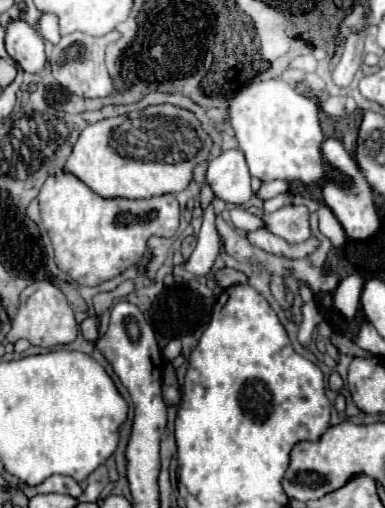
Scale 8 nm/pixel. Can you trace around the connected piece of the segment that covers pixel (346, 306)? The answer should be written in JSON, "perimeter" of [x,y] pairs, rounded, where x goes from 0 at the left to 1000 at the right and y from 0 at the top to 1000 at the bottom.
{"perimeter":[[[912,537],[896,549],[886,549],[875,569],[865,573],[865,600],[906,628],[922,624],[922,616],[932,608],[943,557],[948,557],[943,537]]]}

